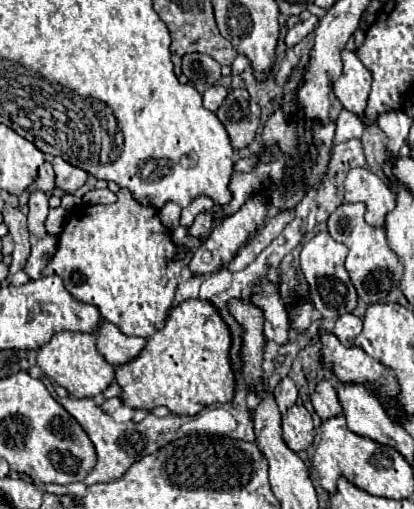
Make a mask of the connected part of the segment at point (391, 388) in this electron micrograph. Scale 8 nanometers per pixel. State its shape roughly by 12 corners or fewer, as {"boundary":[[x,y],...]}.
{"boundary":[[324,335],[324,365],[344,383],[372,381],[396,405],[396,377],[358,347]]}

